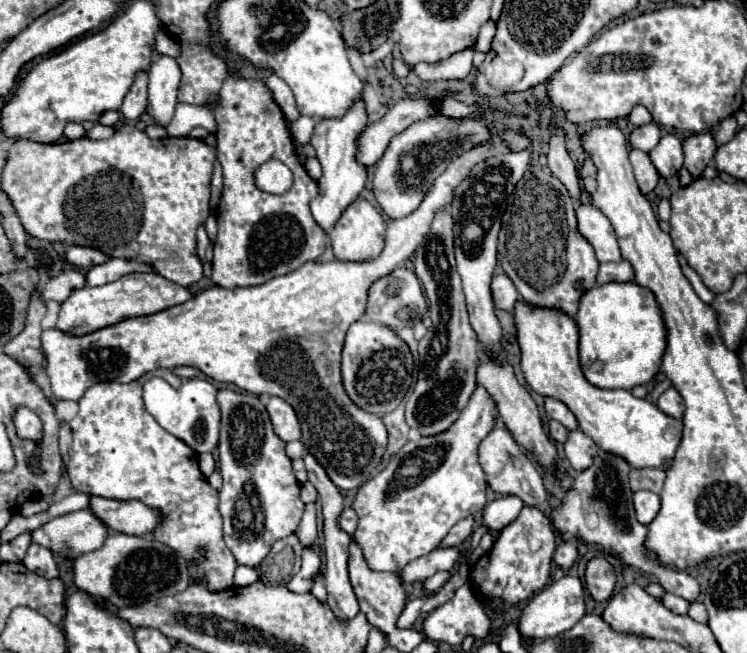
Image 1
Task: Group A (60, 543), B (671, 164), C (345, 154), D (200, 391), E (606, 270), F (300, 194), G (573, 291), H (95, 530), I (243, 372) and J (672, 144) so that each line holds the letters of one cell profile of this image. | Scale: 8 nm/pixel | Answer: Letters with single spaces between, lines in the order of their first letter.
A H
B J
C
D
E
F
G
I

